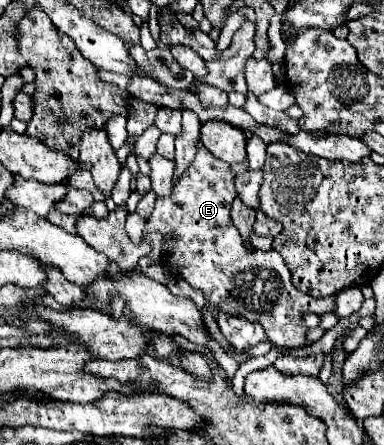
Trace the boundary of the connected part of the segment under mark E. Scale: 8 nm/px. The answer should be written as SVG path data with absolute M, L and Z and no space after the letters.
M199 145L195 161L173 187L173 193L169 197L157 197L145 231L161 231L163 237L169 233L177 235L173 251L167 255L165 263L175 277L181 277L203 291L209 305L219 307L229 315L261 323L269 341L277 347L301 347L307 333L301 315L307 311L317 315L333 311L336 295L313 299L297 291L283 257L275 249L249 249L245 241L241 241L229 215L235 197L235 175L231 167L225 165L225 161L217 161L217 157Z

